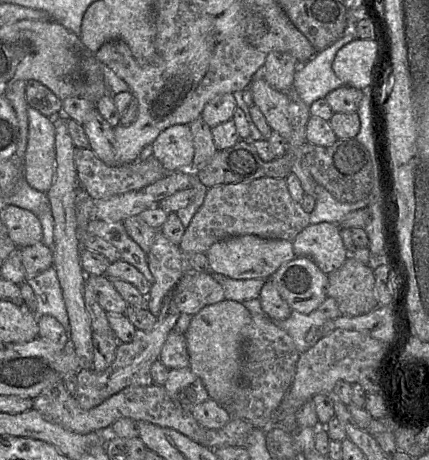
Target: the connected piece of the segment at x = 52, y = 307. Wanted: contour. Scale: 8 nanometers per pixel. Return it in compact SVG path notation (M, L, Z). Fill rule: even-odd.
M54 266L27 280L27 283L32 288L37 300L35 315L38 318L44 315L56 318L65 328L68 336L68 341L63 350L68 353L75 353L66 304Z

